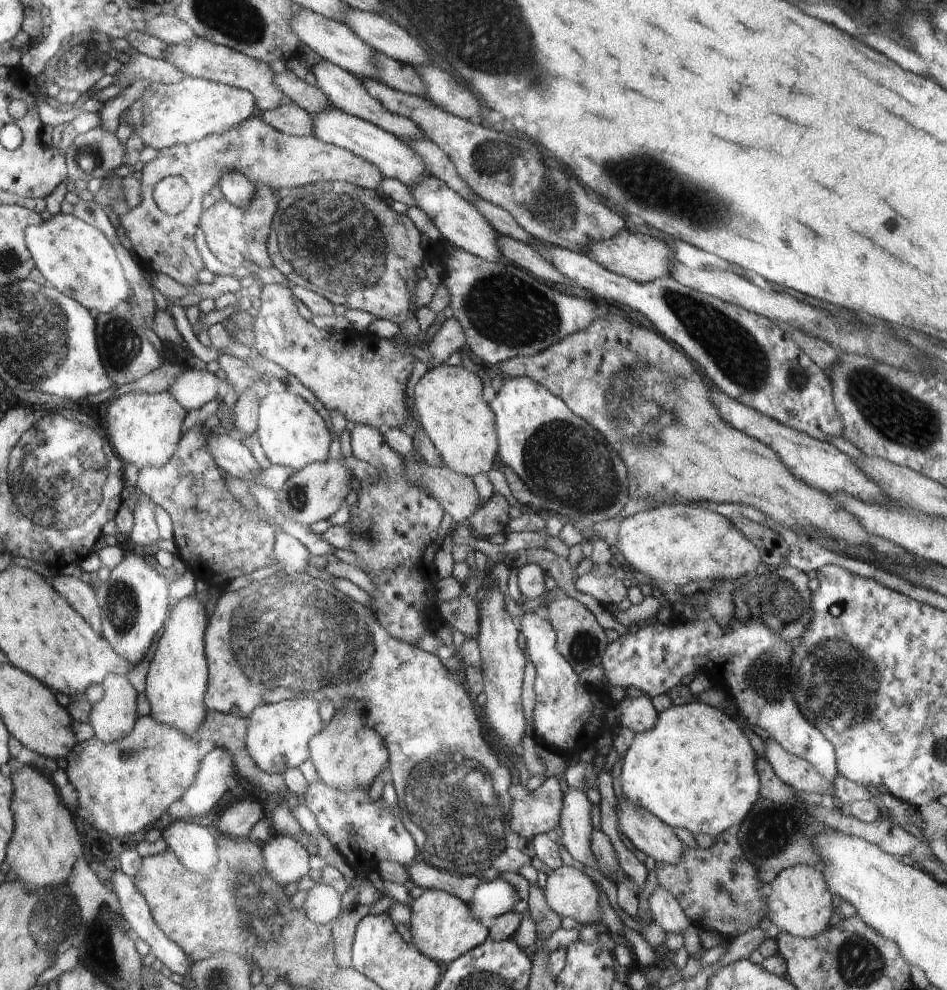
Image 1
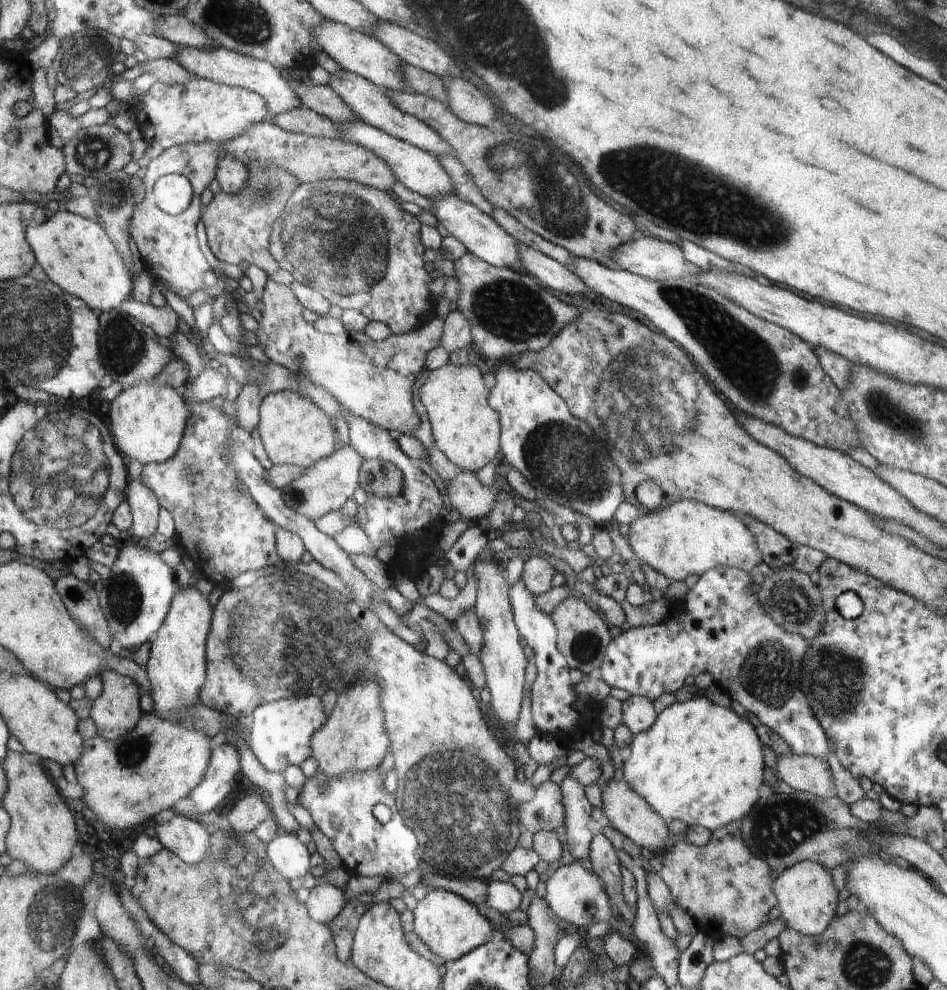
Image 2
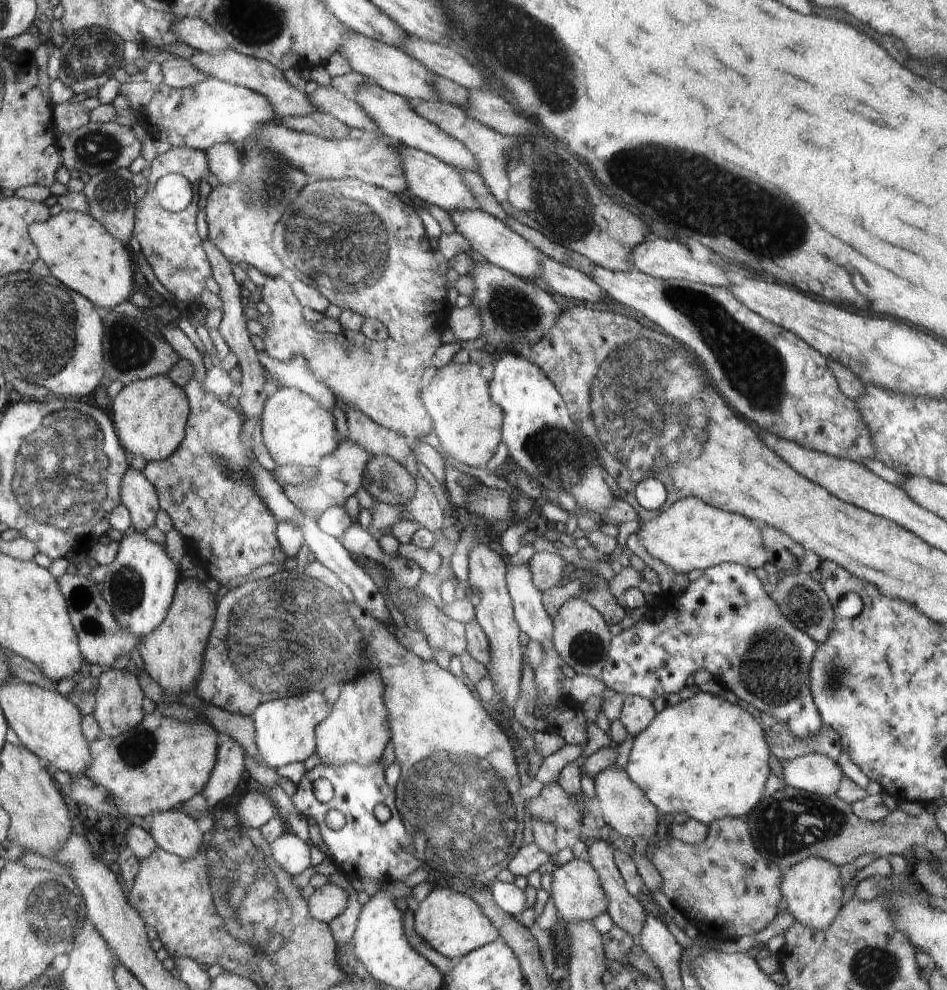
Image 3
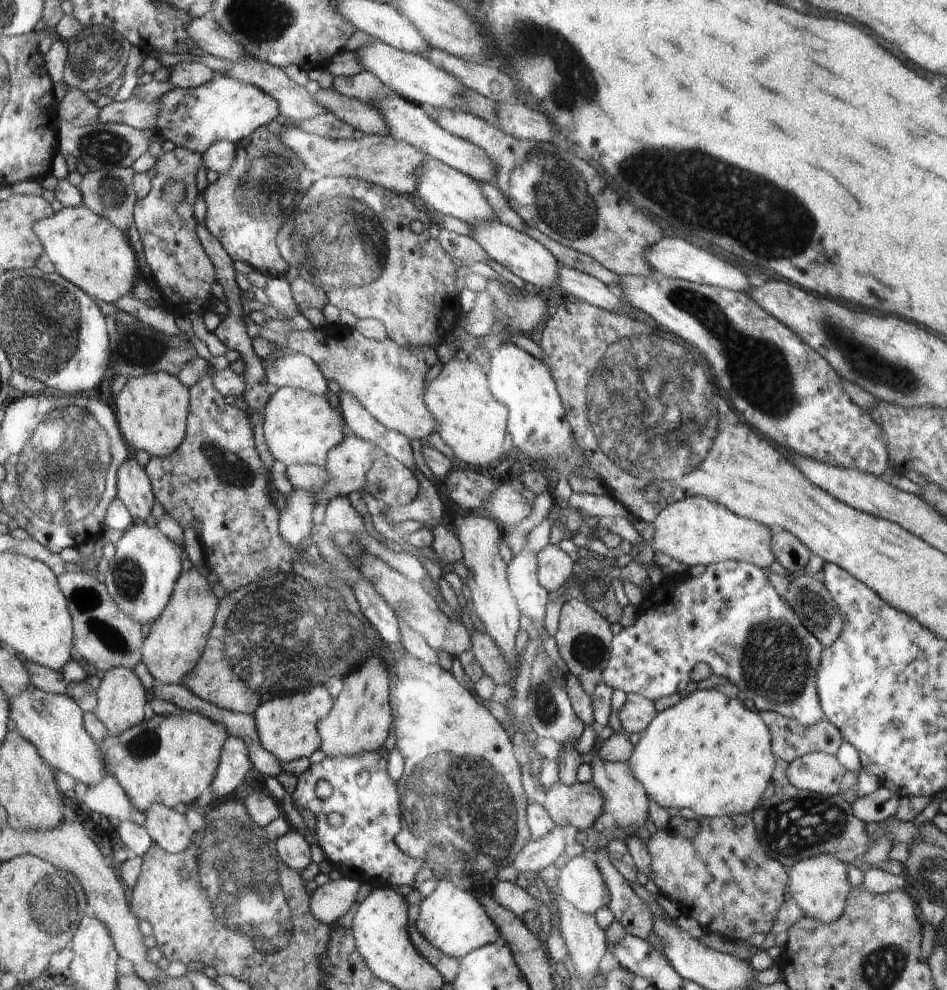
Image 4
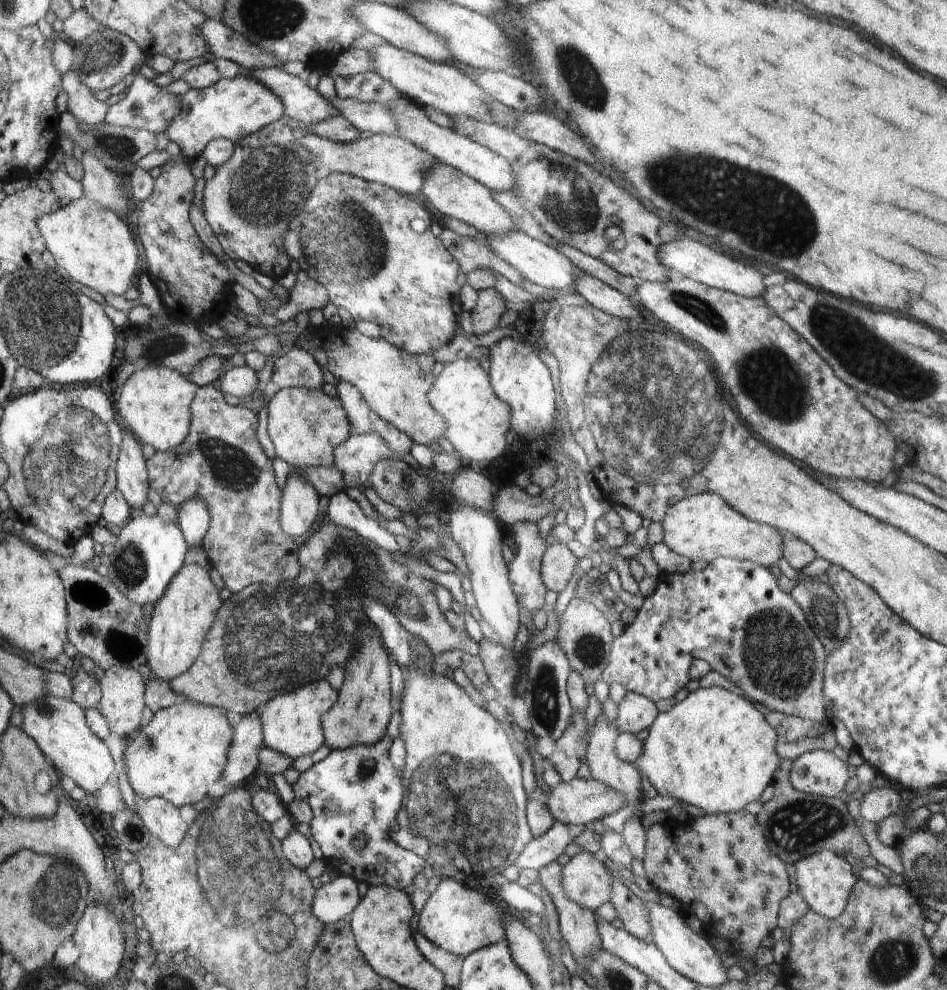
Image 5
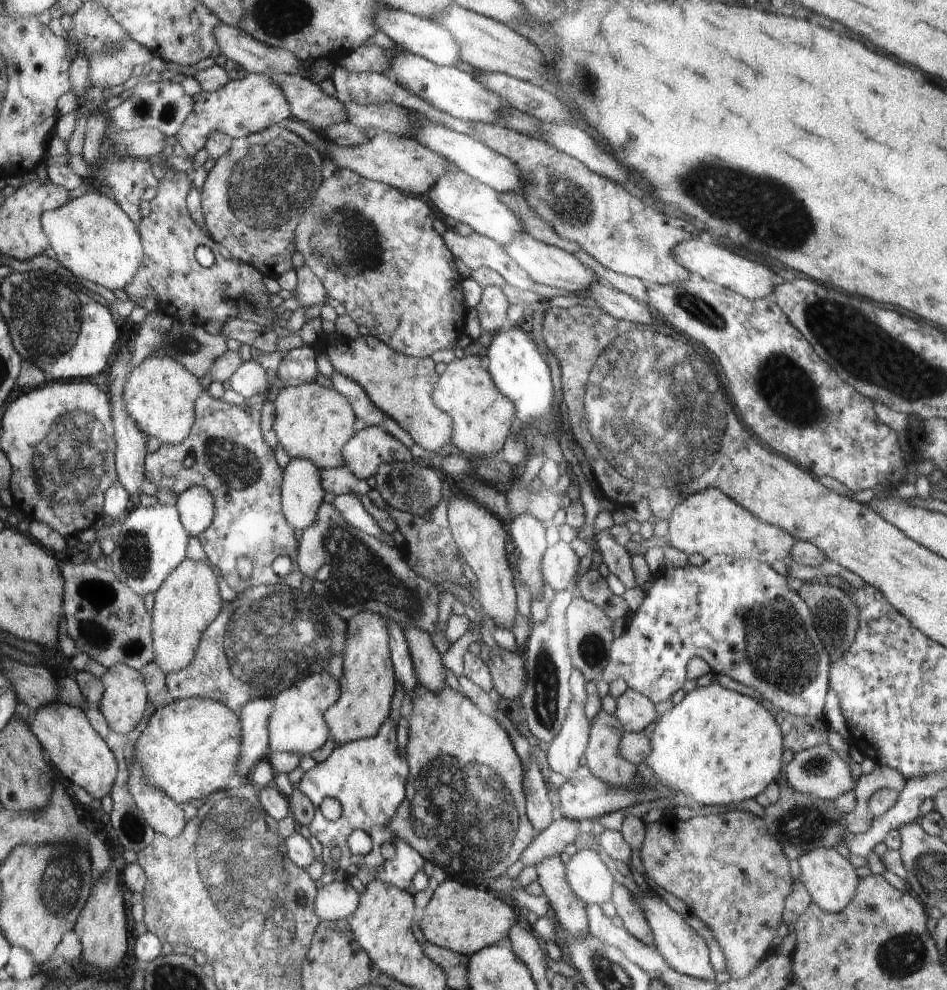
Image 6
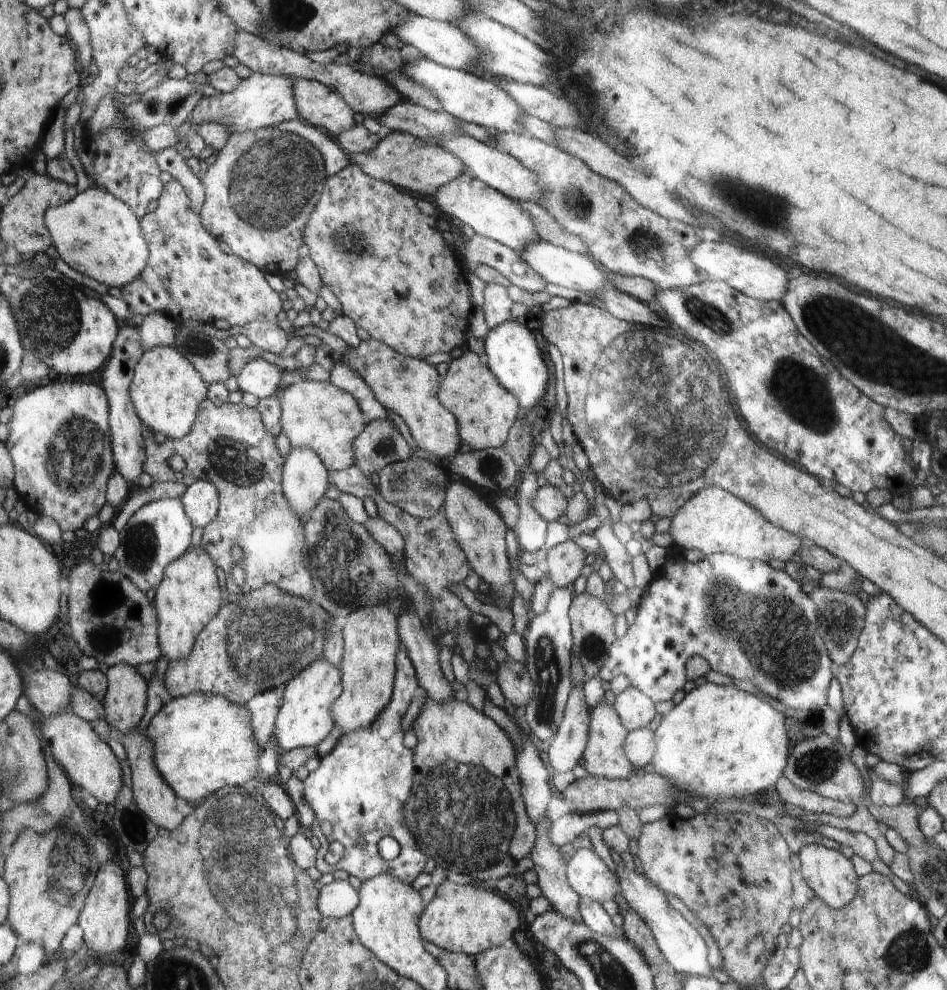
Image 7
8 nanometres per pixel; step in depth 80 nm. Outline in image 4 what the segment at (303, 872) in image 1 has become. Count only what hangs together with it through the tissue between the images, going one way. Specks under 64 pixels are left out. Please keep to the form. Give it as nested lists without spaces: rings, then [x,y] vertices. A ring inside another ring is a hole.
[[[291,828],[282,838],[278,838],[274,846],[280,860],[292,870],[304,871],[312,862],[311,846],[295,828]]]

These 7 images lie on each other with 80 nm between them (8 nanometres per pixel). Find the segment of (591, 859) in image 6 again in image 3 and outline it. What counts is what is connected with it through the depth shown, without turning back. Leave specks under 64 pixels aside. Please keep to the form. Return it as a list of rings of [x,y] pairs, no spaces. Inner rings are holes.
[[[570,860],[564,866],[559,866],[550,877],[550,897],[554,900],[556,912],[566,924],[570,922],[592,922],[594,918],[608,911],[609,900],[601,884],[601,878],[594,868],[584,860]]]

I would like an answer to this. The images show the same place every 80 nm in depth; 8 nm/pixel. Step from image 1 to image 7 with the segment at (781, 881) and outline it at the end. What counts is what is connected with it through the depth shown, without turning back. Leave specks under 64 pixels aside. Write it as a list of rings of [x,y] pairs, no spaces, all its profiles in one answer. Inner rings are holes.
[[[820,843],[805,844],[799,851],[801,871],[807,885],[812,888],[816,896],[829,903],[835,909],[841,909],[850,904],[858,892],[858,874],[852,861],[838,849],[831,849]]]

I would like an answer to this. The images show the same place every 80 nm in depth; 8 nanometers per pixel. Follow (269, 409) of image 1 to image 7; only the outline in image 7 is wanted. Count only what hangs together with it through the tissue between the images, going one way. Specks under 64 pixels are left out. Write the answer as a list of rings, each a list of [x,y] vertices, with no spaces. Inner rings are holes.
[[[296,379],[294,382],[287,383],[280,394],[281,404],[281,430],[289,438],[292,447],[309,446],[323,460],[326,470],[338,472],[349,469],[354,465],[357,458],[354,454],[353,442],[362,432],[362,414],[358,408],[358,402],[354,396],[330,381],[315,381]]]

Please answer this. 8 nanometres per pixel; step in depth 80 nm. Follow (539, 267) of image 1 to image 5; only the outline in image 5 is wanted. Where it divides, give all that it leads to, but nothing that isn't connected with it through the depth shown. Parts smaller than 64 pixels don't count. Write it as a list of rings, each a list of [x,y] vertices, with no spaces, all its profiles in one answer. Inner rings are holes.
[[[581,274],[575,290],[584,296],[590,305],[615,317],[632,320],[640,316],[635,300],[625,297],[615,288],[590,275]]]

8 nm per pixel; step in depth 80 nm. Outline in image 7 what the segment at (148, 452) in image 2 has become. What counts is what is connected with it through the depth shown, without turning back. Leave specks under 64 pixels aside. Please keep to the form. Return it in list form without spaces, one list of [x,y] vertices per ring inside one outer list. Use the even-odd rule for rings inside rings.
[[[173,345],[148,349],[136,363],[129,395],[136,414],[152,434],[161,432],[168,439],[185,437],[196,424],[201,402],[208,398],[208,384],[193,365]]]

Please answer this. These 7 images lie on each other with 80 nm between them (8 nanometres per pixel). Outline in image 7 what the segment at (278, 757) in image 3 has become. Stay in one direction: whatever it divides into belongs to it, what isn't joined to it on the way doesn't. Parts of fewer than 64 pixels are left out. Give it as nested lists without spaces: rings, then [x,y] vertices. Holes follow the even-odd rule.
[[[323,654],[308,668],[301,670],[296,677],[288,681],[283,692],[283,703],[275,720],[274,736],[272,736],[279,750],[286,752],[298,747],[310,748],[320,740],[324,740],[334,728],[333,705],[343,692],[340,667],[328,662]]]

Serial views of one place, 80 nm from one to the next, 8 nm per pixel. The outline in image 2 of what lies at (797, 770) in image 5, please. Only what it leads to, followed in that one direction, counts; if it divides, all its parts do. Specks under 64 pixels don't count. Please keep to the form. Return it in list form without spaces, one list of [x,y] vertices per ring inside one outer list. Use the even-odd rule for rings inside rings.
[[[811,755],[778,757],[776,776],[796,791],[810,792],[819,798],[837,796],[832,784],[832,765]]]

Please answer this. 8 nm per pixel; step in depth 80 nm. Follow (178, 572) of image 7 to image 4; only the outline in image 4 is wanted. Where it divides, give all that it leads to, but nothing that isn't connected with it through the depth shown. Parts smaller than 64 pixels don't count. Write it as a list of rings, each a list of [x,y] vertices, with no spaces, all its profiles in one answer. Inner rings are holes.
[[[191,568],[178,578],[178,590],[166,606],[166,614],[152,622],[150,632],[142,644],[141,663],[148,668],[154,681],[166,685],[182,685],[182,678],[194,670],[208,641],[208,632],[212,632],[214,614],[218,607],[218,598],[212,592],[206,578]]]

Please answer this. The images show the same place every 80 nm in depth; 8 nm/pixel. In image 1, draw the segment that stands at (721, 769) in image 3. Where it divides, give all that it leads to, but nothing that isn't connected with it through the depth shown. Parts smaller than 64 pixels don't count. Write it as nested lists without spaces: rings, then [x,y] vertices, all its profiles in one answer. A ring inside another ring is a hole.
[[[696,700],[683,706],[672,705],[661,712],[652,730],[634,736],[622,762],[622,795],[630,804],[636,804],[640,810],[644,808],[644,812],[661,819],[667,826],[686,829],[692,836],[706,834],[716,838],[730,826],[738,828],[759,800],[761,780],[758,780],[756,761],[757,755],[741,723],[724,710]]]

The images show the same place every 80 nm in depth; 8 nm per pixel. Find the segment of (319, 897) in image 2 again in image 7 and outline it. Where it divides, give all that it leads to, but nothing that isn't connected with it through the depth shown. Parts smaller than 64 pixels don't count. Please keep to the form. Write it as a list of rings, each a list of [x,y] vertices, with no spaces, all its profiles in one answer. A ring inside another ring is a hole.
[[[335,879],[323,886],[318,906],[323,916],[340,918],[350,915],[358,903],[358,891],[350,885],[350,882],[346,879]]]

